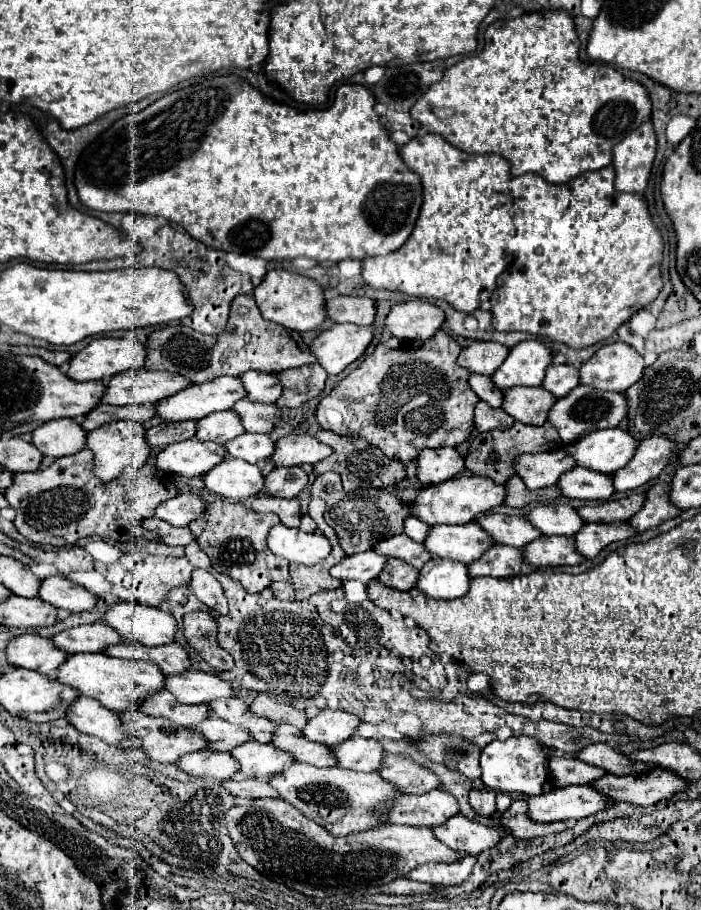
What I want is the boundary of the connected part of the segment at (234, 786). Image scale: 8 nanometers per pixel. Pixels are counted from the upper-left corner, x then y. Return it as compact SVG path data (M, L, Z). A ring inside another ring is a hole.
M228 779L224 781L224 787L236 797L252 797L252 799L278 797L278 791L268 781L262 779Z

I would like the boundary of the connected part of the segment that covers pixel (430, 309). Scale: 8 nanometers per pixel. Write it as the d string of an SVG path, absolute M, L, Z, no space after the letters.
M406 301L392 307L386 329L398 339L430 339L444 323L444 311L428 301Z

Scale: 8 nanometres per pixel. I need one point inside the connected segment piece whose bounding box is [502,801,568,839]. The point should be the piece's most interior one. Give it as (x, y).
(516, 820)

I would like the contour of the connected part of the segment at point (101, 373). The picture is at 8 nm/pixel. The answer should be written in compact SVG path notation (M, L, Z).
M98 337L70 359L66 375L74 381L100 381L128 369L144 367L144 361L144 341L130 337Z

